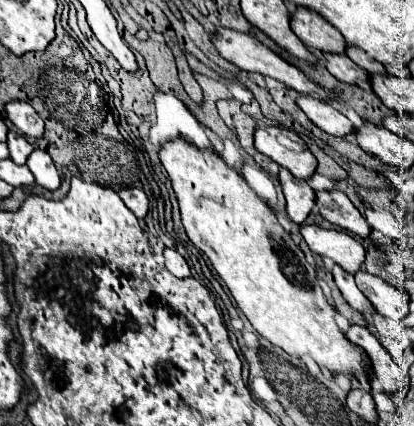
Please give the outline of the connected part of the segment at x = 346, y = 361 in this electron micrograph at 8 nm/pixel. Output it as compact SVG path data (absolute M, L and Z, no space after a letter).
M175 138L161 144L159 158L171 178L189 240L207 254L213 268L231 290L235 302L239 304L251 326L271 344L283 348L287 354L297 358L311 356L321 368L327 368L333 374L367 374L367 358L363 356L361 348L351 344L339 330L335 322L337 310L327 302L317 282L315 268L305 260L303 250L291 240L291 234L277 222L275 212L255 194L255 190L251 190L245 178L235 168L231 168L217 152L201 150L185 138Z

